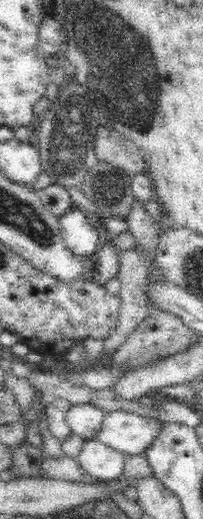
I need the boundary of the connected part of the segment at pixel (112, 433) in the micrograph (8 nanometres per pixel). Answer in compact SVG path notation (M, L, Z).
M115 410L106 413L97 438L117 451L144 456L145 451L163 433L165 421L159 414L143 415Z

